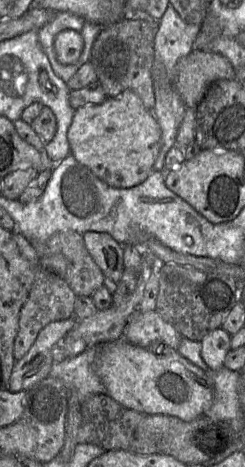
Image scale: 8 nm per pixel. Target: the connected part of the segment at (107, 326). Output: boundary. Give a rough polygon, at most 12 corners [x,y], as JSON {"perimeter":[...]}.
{"perimeter":[[139,248],[136,288],[121,305],[78,320],[67,335],[100,346],[124,335],[138,311],[153,264],[162,262]]}

